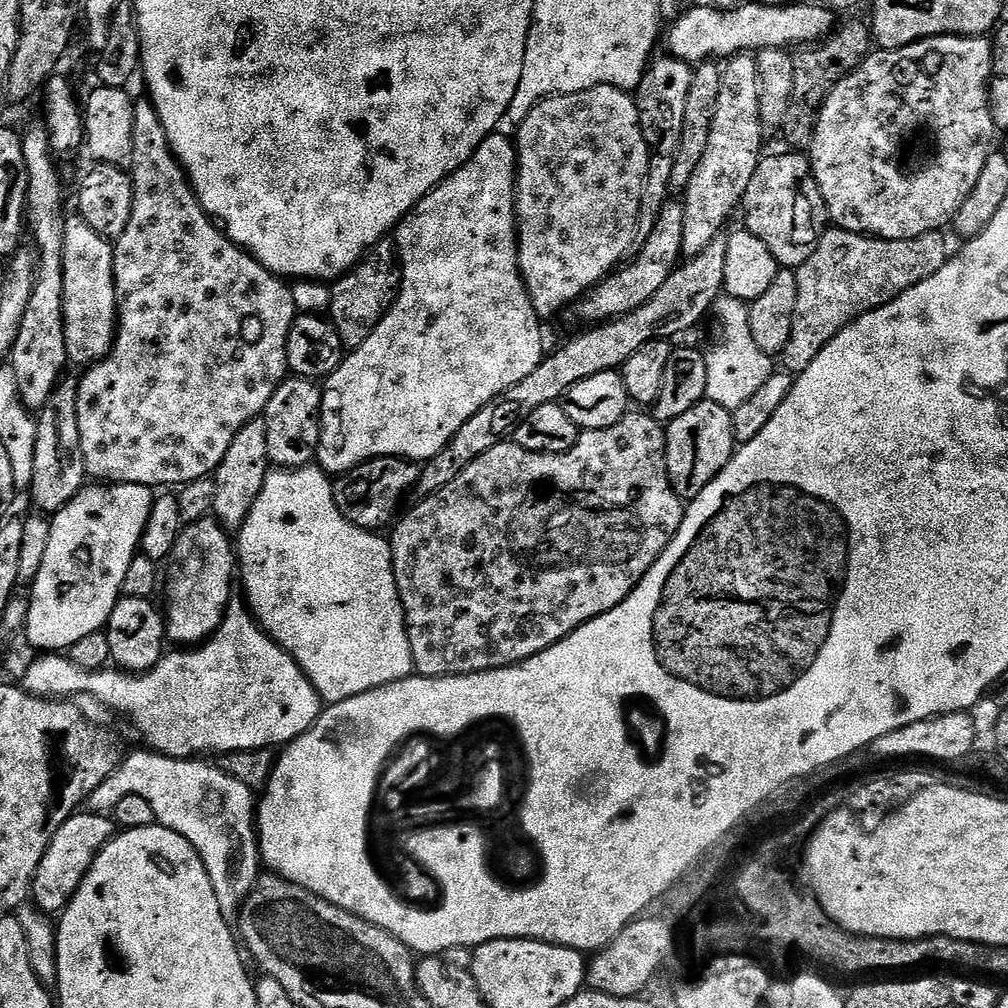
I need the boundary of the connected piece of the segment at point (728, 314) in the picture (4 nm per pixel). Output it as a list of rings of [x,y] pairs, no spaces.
[[[721,294],[716,297],[710,316],[716,319],[716,341],[712,349],[707,349],[704,357],[706,397],[718,406],[731,410],[742,406],[742,402],[746,402],[766,383],[766,378],[770,378],[774,371],[774,360],[765,354],[758,342],[754,342],[748,304],[745,301]]]

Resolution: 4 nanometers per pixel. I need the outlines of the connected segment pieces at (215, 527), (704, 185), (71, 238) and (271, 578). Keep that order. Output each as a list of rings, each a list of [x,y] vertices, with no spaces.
[[[205,518],[187,525],[179,533],[173,546],[168,568],[168,601],[162,604],[162,615],[166,636],[176,646],[199,646],[213,636],[224,620],[225,611],[233,599],[232,576],[234,580],[234,544],[228,541],[229,533],[220,527],[219,520]]]
[[[755,55],[733,56],[720,73],[718,106],[714,110],[710,138],[706,142],[706,154],[702,154],[702,162],[698,162],[694,178],[690,178],[682,193],[682,253],[685,257],[697,256],[716,236],[721,235],[732,211],[741,207],[746,186],[750,186],[750,178],[754,178],[754,170],[758,170],[762,159],[760,147],[764,144],[764,135],[766,129],[760,122]]]
[[[72,214],[64,222],[64,273],[62,274],[62,294],[64,295],[64,333],[68,359],[74,365],[91,366],[102,360],[112,348],[116,335],[118,317],[116,315],[116,279],[112,273],[113,245],[99,236],[79,215]]]
[[[305,466],[303,468],[281,468],[269,471],[264,479],[260,493],[246,518],[244,525],[238,529],[238,576],[244,579],[244,592],[246,603],[256,621],[281,648],[284,648],[296,659],[296,665],[306,675],[308,681],[316,687],[316,693],[321,701],[328,704],[337,704],[346,698],[354,698],[363,692],[381,688],[384,684],[392,684],[396,680],[405,680],[413,675],[412,651],[408,641],[408,627],[404,625],[404,607],[398,594],[398,586],[392,569],[392,546],[387,539],[384,540],[375,531],[359,528],[352,524],[338,510],[333,481],[329,473],[319,466]]]

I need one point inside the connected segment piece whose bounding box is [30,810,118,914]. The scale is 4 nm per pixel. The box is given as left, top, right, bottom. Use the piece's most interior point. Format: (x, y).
(70, 850)

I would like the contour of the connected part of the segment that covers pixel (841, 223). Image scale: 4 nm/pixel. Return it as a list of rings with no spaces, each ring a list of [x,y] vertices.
[[[931,36],[929,40],[920,40],[905,48],[873,51],[859,68],[840,79],[820,107],[810,149],[812,176],[818,182],[824,205],[828,208],[829,221],[848,232],[859,232],[882,240],[909,240],[927,232],[947,229],[962,202],[970,198],[970,190],[974,190],[974,182],[978,182],[978,174],[982,174],[986,158],[994,151],[992,135],[997,135],[998,129],[988,107],[988,86],[993,75],[991,39],[983,36]]]

